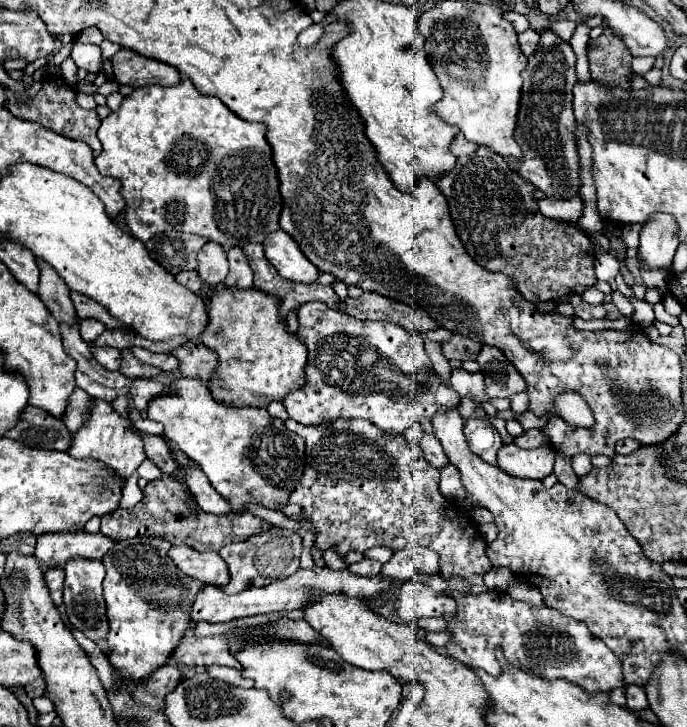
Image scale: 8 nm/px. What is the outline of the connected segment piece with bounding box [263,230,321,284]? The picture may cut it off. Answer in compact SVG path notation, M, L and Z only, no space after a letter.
M283 230L271 232L263 242L263 248L267 260L275 266L275 270L291 282L313 284L321 276L319 268L311 264L307 256L303 256L297 242Z

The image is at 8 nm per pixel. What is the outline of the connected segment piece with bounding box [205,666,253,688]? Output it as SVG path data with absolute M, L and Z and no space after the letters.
M209 666L205 672L211 678L221 680L221 682L227 682L231 686L241 686L241 688L251 688L253 686L253 680L243 678L239 672L235 672L235 668L229 668L229 666Z

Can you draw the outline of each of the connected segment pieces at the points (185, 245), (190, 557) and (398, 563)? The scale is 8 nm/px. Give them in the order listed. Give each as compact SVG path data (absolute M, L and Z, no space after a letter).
M175 234L175 236L153 236L145 248L149 256L161 264L171 274L183 270L197 270L197 252L207 240L195 234Z
M173 546L169 556L187 576L201 580L203 584L213 584L219 588L227 586L229 568L217 552L197 552L187 546Z
M423 546L395 550L393 558L383 564L381 576L387 580L397 580L399 570L407 570L407 580L417 576L417 572L421 572L421 576L435 576L439 572L439 556L431 548Z

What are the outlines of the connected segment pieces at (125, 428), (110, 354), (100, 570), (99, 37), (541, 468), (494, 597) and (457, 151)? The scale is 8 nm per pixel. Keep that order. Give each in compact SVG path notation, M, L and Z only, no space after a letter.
M93 400L91 406L91 418L85 428L79 430L79 434L73 438L73 444L67 452L83 452L79 456L93 456L95 460L101 460L107 470L115 470L117 476L129 478L139 464L145 460L145 450L143 450L143 440L129 430L131 422L121 418L109 402L103 400Z
M91 346L91 356L107 370L119 370L121 364L121 354L117 348L101 348L101 346Z
M69 560L65 564L65 592L63 602L67 606L69 622L79 628L93 642L101 642L109 632L109 620L105 616L105 600L101 592L101 582L105 578L105 568L95 560Z
M96 27L86 28L76 37L76 41L79 43L92 43L100 45L103 40L103 35Z
M503 444L497 452L497 464L501 470L507 470L511 476L543 480L553 474L555 450L551 446L541 446L533 450L523 450L515 444Z
M489 590L483 592L483 596L465 596L459 594L457 596L457 616L453 622L445 622L443 618L423 618L417 622L421 628L425 628L427 632L437 632L437 630L449 630L453 632L451 642L447 644L447 654L459 662L463 662L465 666L471 668L481 668L491 676L499 676L501 666L495 660L495 648L501 646L505 652L505 658L513 664L513 666L521 666L529 672L535 674L543 674L549 680L553 678L567 678L575 684L581 684L583 688L587 688L587 692L609 692L613 688L623 686L623 674L619 668L619 658L611 652L611 648L607 648L607 644L603 644L603 640L599 640L597 636L593 636L589 632L589 628L569 616L563 616L561 612L543 606L531 606L527 602L515 600L511 596L507 596L507 592L499 592L499 590Z
M461 132L453 138L453 142L451 142L451 152L459 158L459 156L467 156L467 154L471 154L471 152L475 152L479 146L475 144L475 142L469 142Z

